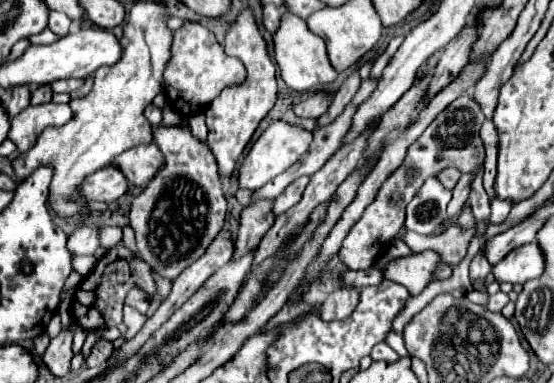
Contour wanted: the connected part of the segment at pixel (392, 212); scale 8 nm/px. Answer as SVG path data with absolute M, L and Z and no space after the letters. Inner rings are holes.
M471 95L457 97L451 105L441 111L435 121L425 129L425 133L409 147L409 155L405 157L405 163L381 185L381 191L377 193L377 199L365 209L365 215L353 225L353 231L345 237L345 243L341 247L339 261L347 265L349 269L365 269L373 265L373 261L387 249L389 241L395 239L395 235L401 231L405 223L405 207L417 193L417 189L423 185L423 181L431 175L439 173L439 167L457 167L463 173L473 173L473 185L471 185L471 207L477 221L489 219L489 197L483 189L483 161L485 161L485 147L479 137L481 125L485 121L485 115L479 107L479 103Z

